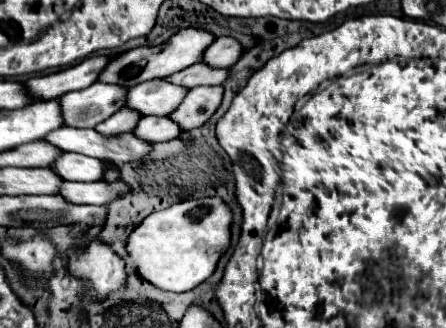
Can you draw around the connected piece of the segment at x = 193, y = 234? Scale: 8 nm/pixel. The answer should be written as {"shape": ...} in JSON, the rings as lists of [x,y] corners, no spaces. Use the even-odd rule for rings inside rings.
{"shape":[[[200,198],[200,200],[178,202],[168,210],[160,210],[144,218],[144,222],[140,222],[140,226],[136,226],[136,230],[132,230],[132,234],[128,236],[126,254],[132,260],[142,280],[152,282],[160,290],[188,292],[196,288],[200,282],[204,282],[216,270],[220,256],[230,246],[230,220],[232,220],[230,208],[220,198]]]}

